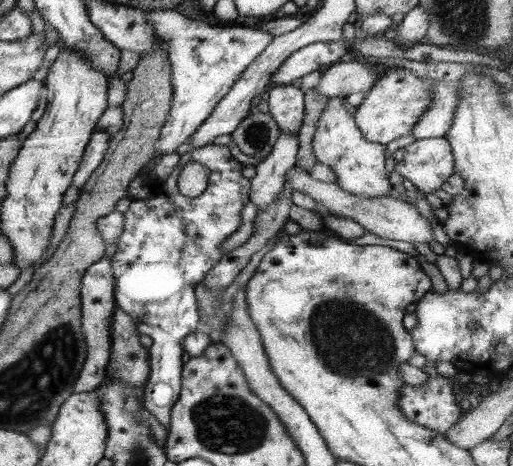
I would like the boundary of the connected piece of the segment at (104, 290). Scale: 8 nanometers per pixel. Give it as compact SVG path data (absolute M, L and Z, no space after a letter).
M103 256L99 262L89 266L81 278L80 299L81 299L81 328L85 336L87 346L87 358L80 370L79 377L73 383L73 394L81 394L95 386L100 386L106 380L107 362L111 354L111 314L116 306L113 288L115 279L111 266L111 258Z

